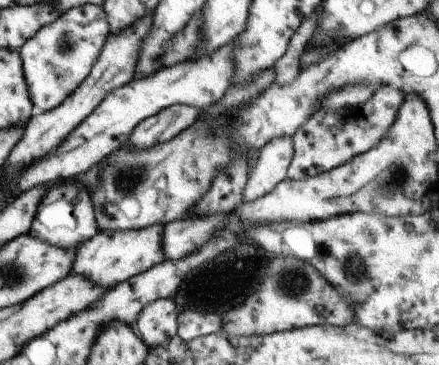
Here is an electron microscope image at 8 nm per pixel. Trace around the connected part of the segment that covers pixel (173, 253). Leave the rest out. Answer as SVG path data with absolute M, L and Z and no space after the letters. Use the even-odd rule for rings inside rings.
M229 215L184 218L167 223L162 228L161 250L166 259L179 260L198 251L211 239Z

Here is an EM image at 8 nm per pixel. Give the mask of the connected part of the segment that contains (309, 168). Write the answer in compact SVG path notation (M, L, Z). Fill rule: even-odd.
M393 87L376 88L372 97L358 105L344 106L340 109L320 107L315 114L291 137L293 141L293 160L287 177L297 180L328 173L330 170L352 161L358 154L372 149L393 126L398 110L402 107L405 94Z

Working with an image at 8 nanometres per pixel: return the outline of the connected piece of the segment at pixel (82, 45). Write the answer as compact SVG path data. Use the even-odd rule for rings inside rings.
M84 4L63 12L58 20L43 26L26 40L18 50L33 106L38 106L44 113L60 107L91 74L109 32L110 26L102 5Z

